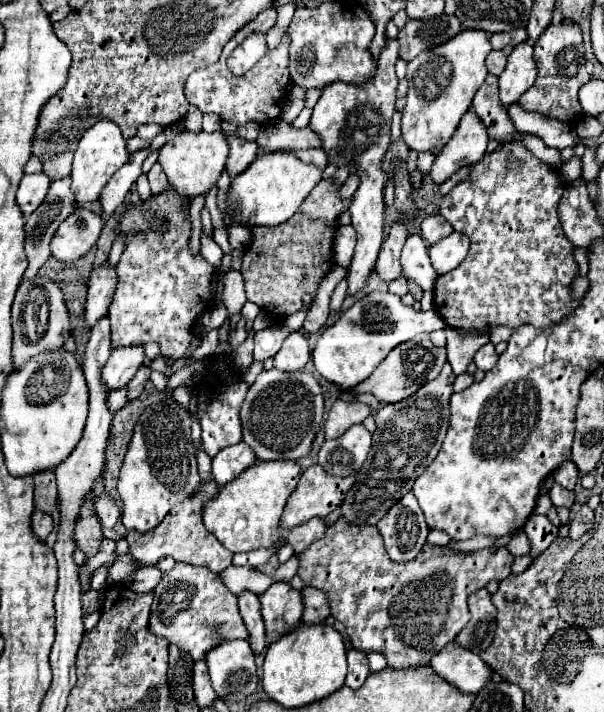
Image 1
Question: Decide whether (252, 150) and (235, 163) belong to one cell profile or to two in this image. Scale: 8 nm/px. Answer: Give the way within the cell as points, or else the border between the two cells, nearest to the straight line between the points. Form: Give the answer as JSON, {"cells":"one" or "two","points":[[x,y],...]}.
{"cells":"one","points":[[243,159]]}

